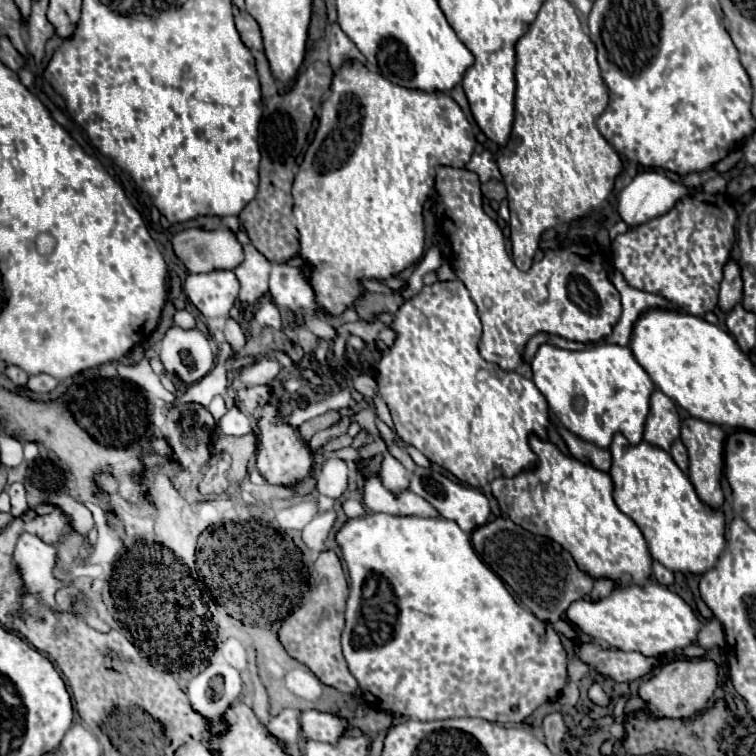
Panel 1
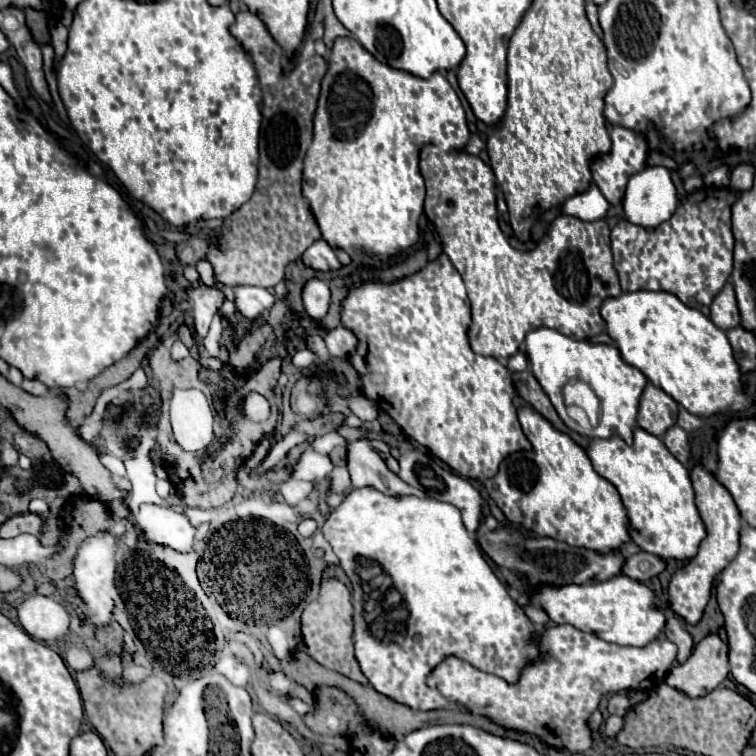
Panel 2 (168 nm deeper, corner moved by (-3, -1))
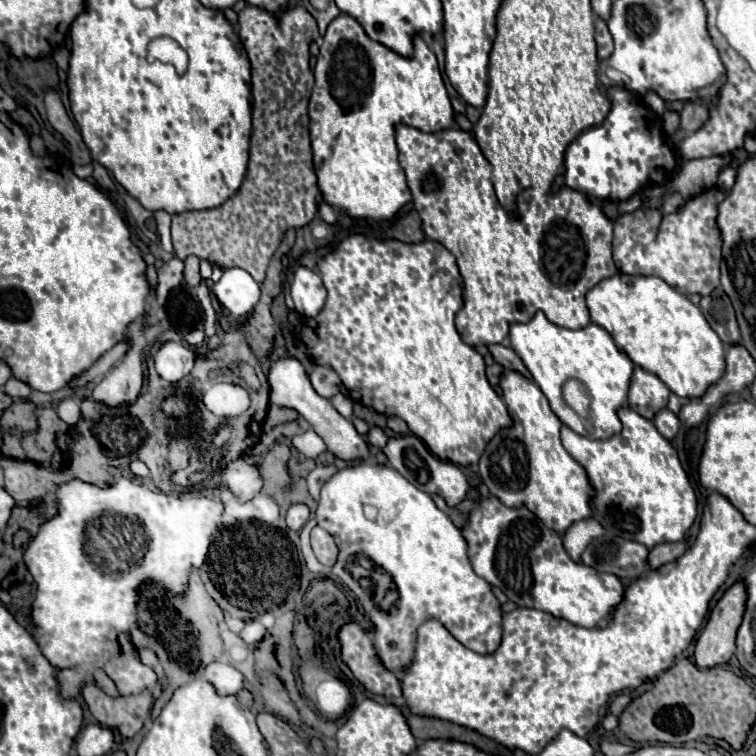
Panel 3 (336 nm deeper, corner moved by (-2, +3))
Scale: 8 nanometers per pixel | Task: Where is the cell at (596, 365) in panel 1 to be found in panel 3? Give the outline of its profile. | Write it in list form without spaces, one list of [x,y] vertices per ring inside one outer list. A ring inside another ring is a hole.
[[[537,312],[533,320],[529,320],[527,324],[511,324],[509,342],[511,348],[523,360],[523,364],[527,366],[527,370],[531,372],[535,384],[547,396],[551,410],[565,426],[569,426],[581,436],[599,438],[599,440],[607,440],[621,432],[623,424],[617,416],[617,410],[627,404],[627,394],[629,394],[629,384],[635,364],[625,354],[619,352],[619,348],[615,346],[615,342],[611,340],[605,328],[599,328],[597,324],[589,324],[587,328],[581,330],[569,330],[551,324],[543,312]],[[569,378],[581,380],[589,390],[587,416],[581,416],[561,398],[561,386]]]

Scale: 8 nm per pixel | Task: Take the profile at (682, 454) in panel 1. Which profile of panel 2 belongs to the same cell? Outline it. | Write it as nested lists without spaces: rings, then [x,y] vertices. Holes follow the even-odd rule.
[[[672,426],[666,430],[666,434],[662,436],[662,442],[666,444],[666,448],[682,462],[686,464],[688,456],[690,456],[690,446],[688,446],[688,436],[680,426]]]

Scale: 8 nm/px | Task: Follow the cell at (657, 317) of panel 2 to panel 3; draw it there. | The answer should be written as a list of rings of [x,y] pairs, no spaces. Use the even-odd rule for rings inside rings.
[[[615,274],[587,292],[587,308],[591,312],[591,322],[603,326],[613,336],[617,348],[629,356],[633,364],[659,376],[669,390],[681,398],[701,398],[707,388],[717,384],[725,374],[725,344],[709,326],[703,312],[661,278]]]

